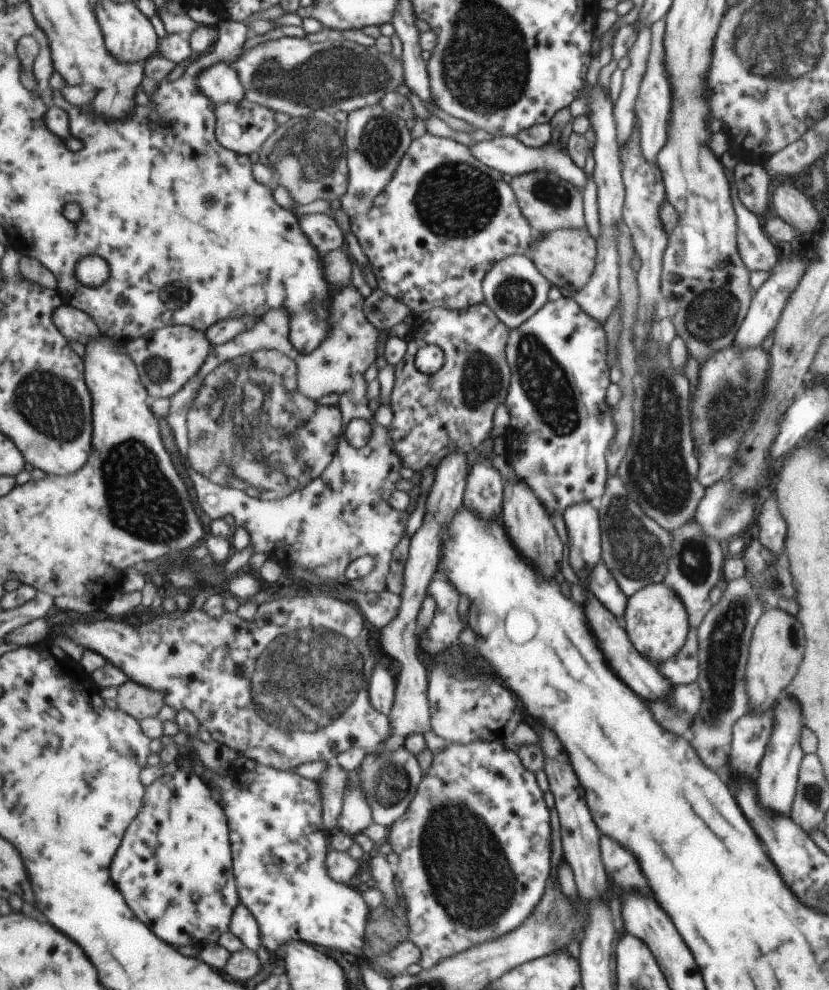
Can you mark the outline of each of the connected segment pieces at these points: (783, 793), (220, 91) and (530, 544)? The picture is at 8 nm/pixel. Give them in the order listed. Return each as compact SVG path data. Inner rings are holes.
M792 696L782 698L782 702L778 702L778 704L777 709L774 710L774 714L777 715L777 724L774 725L773 736L770 737L766 756L762 758L761 765L758 766L755 786L762 808L770 810L772 814L790 816L794 797L797 796L801 761L805 758L805 751L801 749L801 733L806 724L801 709L802 704L797 699Z
M219 63L206 68L198 78L198 86L218 107L229 102L242 102L247 98L242 77L230 63Z
M512 477L506 481L505 504L502 506L502 518L505 529L509 533L510 542L514 543L514 548L520 552L522 558L534 558L538 566L542 566L542 574L550 574L552 578L560 570L560 564L564 560L564 546L552 526L552 520L548 516L548 511L542 502L536 498L533 490L524 480Z

